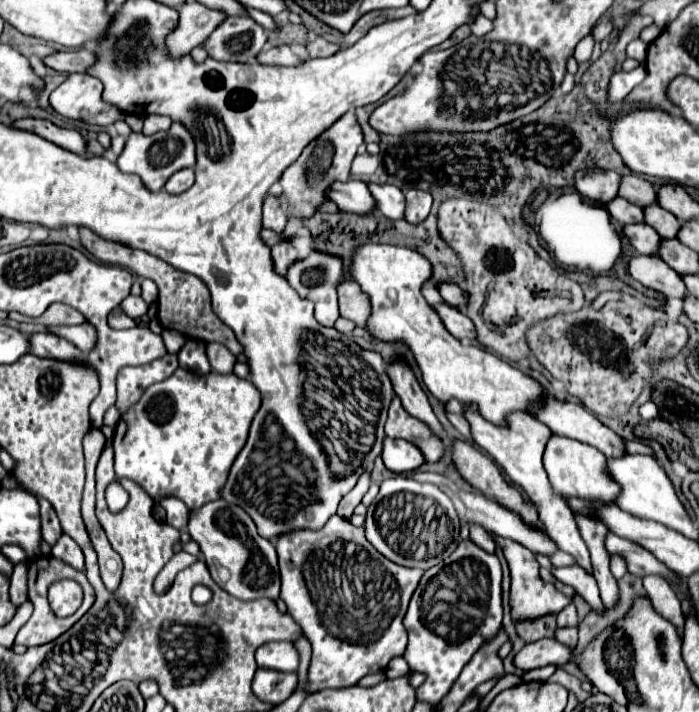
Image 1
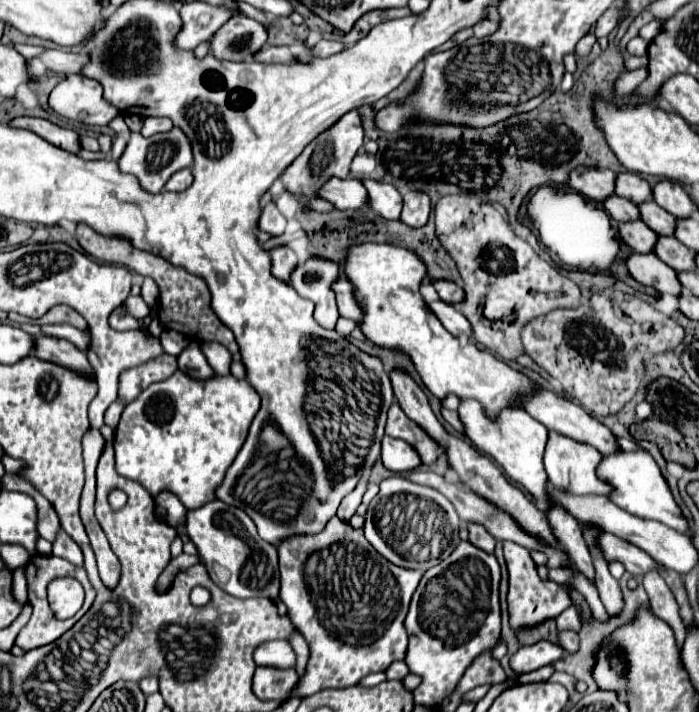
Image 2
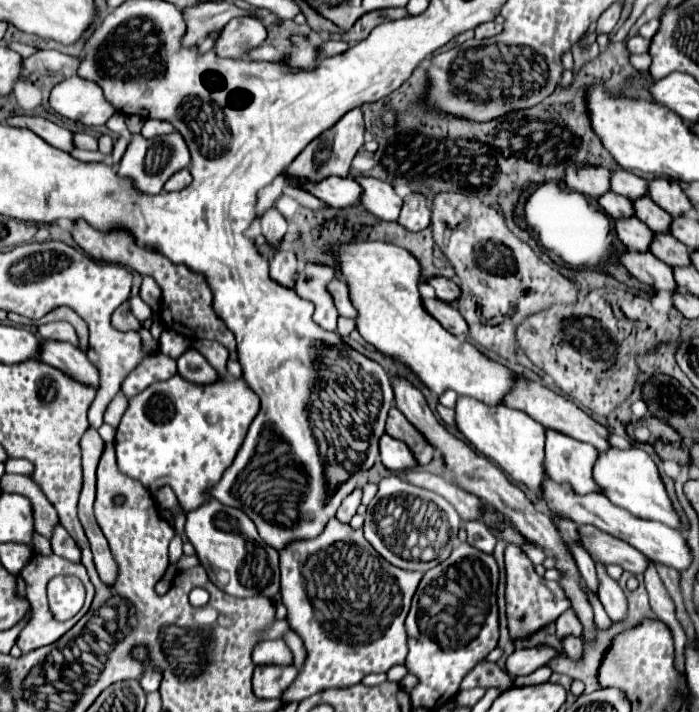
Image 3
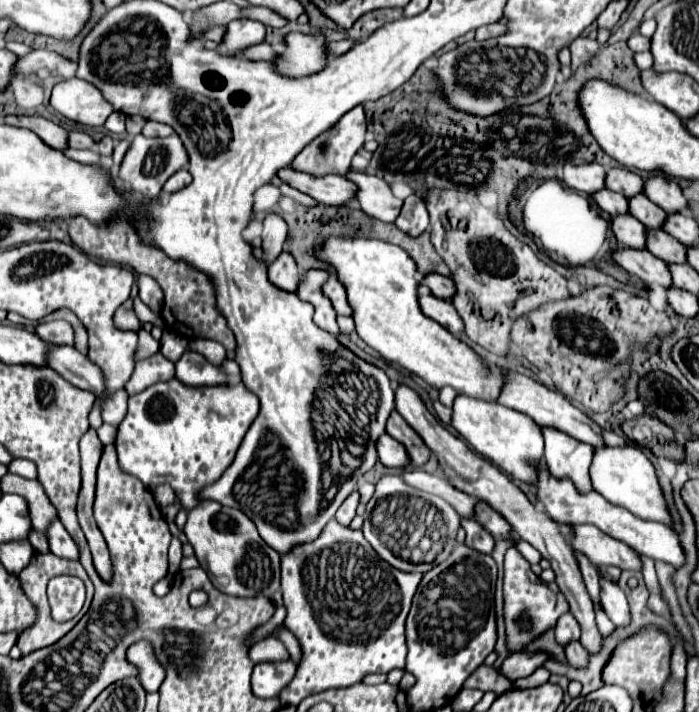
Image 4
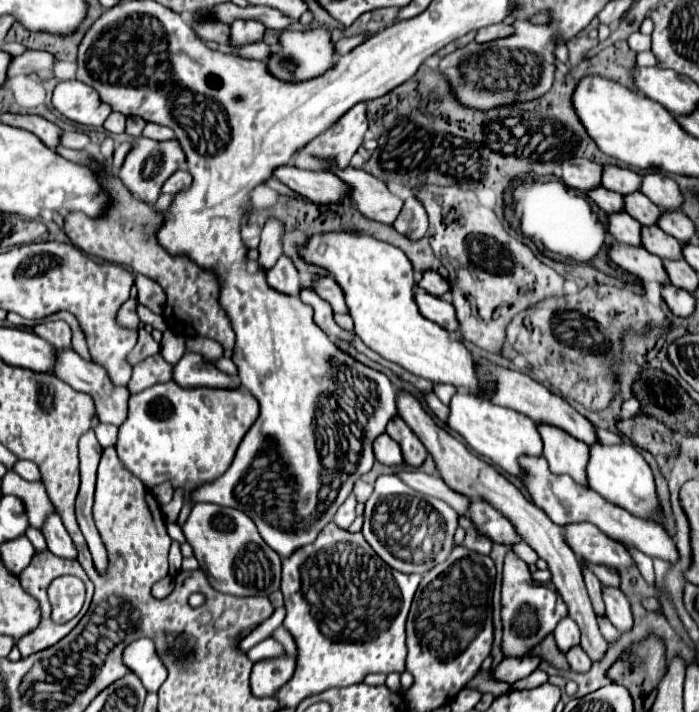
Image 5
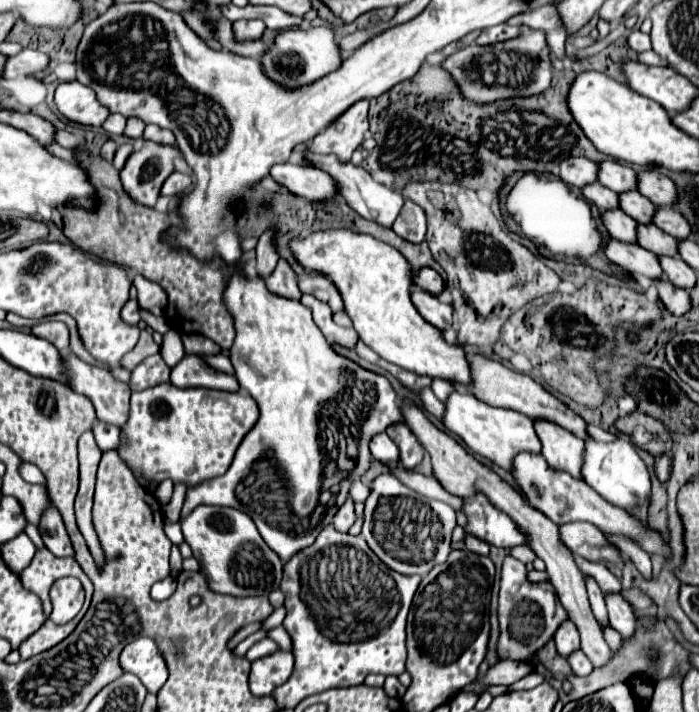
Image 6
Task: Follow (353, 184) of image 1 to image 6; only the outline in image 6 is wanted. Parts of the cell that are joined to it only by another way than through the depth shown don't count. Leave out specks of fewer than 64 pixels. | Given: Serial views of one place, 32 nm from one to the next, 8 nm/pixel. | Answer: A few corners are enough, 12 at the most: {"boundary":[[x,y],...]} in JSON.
{"boundary":[[286,162],[270,176],[312,202],[338,196],[334,178],[318,168]]}

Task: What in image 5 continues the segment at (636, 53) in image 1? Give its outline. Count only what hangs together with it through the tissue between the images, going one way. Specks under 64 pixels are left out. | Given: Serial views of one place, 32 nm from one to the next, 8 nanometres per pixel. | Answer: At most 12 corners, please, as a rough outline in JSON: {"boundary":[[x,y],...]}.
{"boundary":[[640,32],[628,38],[634,52],[650,50],[650,36]]}

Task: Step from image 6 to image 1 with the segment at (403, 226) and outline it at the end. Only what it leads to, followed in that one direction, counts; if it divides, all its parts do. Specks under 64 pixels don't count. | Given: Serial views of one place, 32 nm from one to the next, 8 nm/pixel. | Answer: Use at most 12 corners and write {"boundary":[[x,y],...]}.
{"boundary":[[424,190],[406,192],[406,220],[422,222],[432,208]]}

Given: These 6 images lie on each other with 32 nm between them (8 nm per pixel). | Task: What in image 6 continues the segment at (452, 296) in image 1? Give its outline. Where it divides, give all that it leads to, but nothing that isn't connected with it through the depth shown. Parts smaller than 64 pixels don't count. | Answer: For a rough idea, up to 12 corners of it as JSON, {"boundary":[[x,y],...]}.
{"boundary":[[422,268],[414,278],[422,290],[438,296],[446,282],[432,268]]}

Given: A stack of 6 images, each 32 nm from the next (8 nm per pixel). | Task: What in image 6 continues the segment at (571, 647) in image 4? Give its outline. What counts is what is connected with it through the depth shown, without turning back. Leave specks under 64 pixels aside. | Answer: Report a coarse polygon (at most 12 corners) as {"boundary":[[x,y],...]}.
{"boundary":[[580,650],[568,656],[572,672],[586,676],[592,672],[592,664]]}

